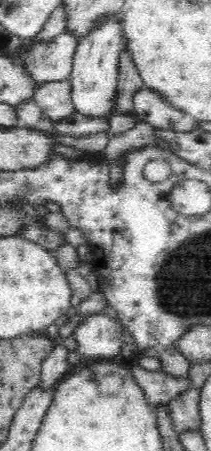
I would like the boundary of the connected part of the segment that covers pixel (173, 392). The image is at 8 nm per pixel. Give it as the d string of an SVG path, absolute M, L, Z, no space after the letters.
M133 366L130 370L152 407L168 404L172 399L178 399L182 393L194 388L188 377L176 377L164 371L146 370L140 366Z

